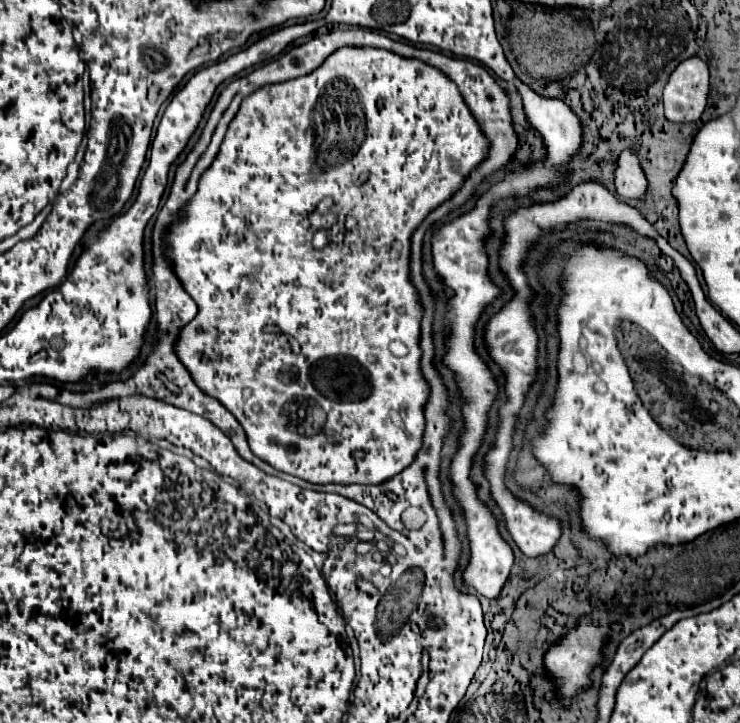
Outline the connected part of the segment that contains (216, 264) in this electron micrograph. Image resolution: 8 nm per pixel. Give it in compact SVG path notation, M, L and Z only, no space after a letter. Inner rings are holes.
M345 45L345 47L341 47L341 49L337 49L337 51L335 51L335 53L331 53L331 55L329 55L329 57L327 57L327 59L325 59L325 61L323 61L323 63L321 63L321 65L319 65L319 67L317 67L317 69L315 69L315 71L313 71L313 73L309 73L309 75L305 75L305 77L297 77L297 79L293 79L293 81L283 81L283 83L277 83L277 85L263 85L263 87L261 87L261 89L257 89L257 91L253 91L253 93L251 93L251 95L249 95L249 97L245 97L245 101L243 101L243 103L241 103L241 107L239 107L239 111L237 111L237 115L235 115L235 117L233 117L233 121L231 121L231 123L229 123L229 129L227 129L227 133L225 133L225 139L223 139L223 143L221 143L221 149L219 149L219 153L217 153L217 157L215 157L215 161L213 161L213 163L211 163L211 167L209 167L209 169L207 169L207 171L205 171L205 173L203 173L203 175L201 175L201 179L199 179L199 187L197 187L197 193L195 193L195 197L193 197L193 199L189 199L189 203L185 203L185 207L181 207L181 211L179 211L179 217L177 217L177 221L173 221L173 225L169 225L169 229L167 229L167 231L165 231L165 235L163 235L163 253L165 253L165 259L167 259L167 261L171 261L171 265L173 265L173 273L177 273L177 279L179 279L179 281L181 281L181 287L183 287L183 289L185 289L185 291L187 291L187 293L189 293L189 295L191 295L191 297L193 297L193 299L195 299L195 303L197 303L197 307L199 307L199 313L197 313L197 315L195 315L195 321L191 321L191 323L187 323L187 325L185 325L185 327L181 327L181 331L179 331L179 337L177 337L177 341L175 341L175 353L177 353L177 357L179 357L179 361L181 361L181 363L183 363L183 365L185 365L185 367L187 367L187 369L189 369L189 373L191 373L191 377L193 377L193 381L195 381L195 383L197 383L197 387L199 387L199 389L201 389L201 391L203 391L203 393L205 393L205 395L209 395L209 397L213 397L213 399L217 399L217 401L219 401L219 403L221 403L221 405L223 405L223 407L225 407L225 409L227 409L227 411L229 411L229 413L233 413L233 417L235 417L235 419L237 419L237 421L239 421L239 423L241 423L241 427L243 427L243 431L245 431L245 435L247 435L247 443L249 443L249 447L251 447L251 451L253 451L253 453L255 453L255 455L257 455L257 457L259 457L259 459L263 459L263 461L267 461L267 463L269 463L269 465L271 465L271 467L275 467L275 469L279 469L279 471L285 471L285 473L289 473L289 475L295 475L295 477L299 477L299 479L303 479L303 481L309 481L309 483L317 483L317 485L327 485L327 483L337 483L337 485L381 485L381 481L387 481L387 479L389 479L389 477L395 477L395 475L397 475L397 473L401 473L401 471L403 471L403 469L407 469L407 465L411 465L411 463L413 463L413 461L415 461L415 457L417 457L417 453L419 453L419 449L421 449L421 445L423 445L423 433L425 433L425 415L423 415L423 409L425 409L425 405L427 405L427 401L429 401L429 393L431 393L431 389L429 389L429 383L427 383L427 381L425 381L425 377L423 377L423 371L421 371L421 357L423 357L423 351L421 351L421 345L419 345L419 343L421 343L421 319L423 319L423 307L421 307L421 301L419 301L419 289L417 289L417 287L415 287L415 285L413 285L413 281L411 281L411 269L409 269L409 263L411 263L411 235L413 235L413 233L415 233L415 231L417 231L417 227L419 227L419 225L421 225L421 223L423 223L423 221L425 221L425 217L427 217L427 215L429 215L429 213L431 213L431 211L433 211L433 209L437 209L437 207L439 207L439 205L441 205L441 203L445 203L445 201L449 201L449 199L451 199L451 197L453 197L453 195L455 195L455 193L457 193L457 191L459 191L459 185L461 185L461 181L463 181L463 179L465 179L465 177L467 177L467 173L471 173L471 171L473 171L473 169L475 169L475 167L479 167L479 165L481 165L481 163L483 163L483 161L485 161L485 159L487 159L487 155L489 155L489 149L491 149L491 141L489 141L489 139L485 139L485 133L483 133L483 131L481 131L481 125L477 125L477 119L475 119L475 117L473 117L473 113L469 113L469 107L467 107L467 105L465 105L465 101L463 101L463 99L461 99L461 91L459 91L459 89L457 89L457 85L453 85L453 81L449 81L449 77L445 77L445 73L441 73L441 69L437 69L437 67L431 67L431 65L425 65L425 63L423 63L423 61L415 61L415 59L411 59L411 57L401 57L401 55L397 55L397 53L393 53L393 51L385 51L385 49L377 49L377 47L353 47L353 45L351 45L351 47L349 47L349 45ZM361 175L369 175L369 177L367 177L367 179L365 179L365 183L361 183L361 185L357 185L357 183L359 183L359 181L361 181ZM313 209L315 209L315 212L317 212L317 213L319 213L319 214L321 214L321 215L326 215L326 214L328 214L328 213L329 213L329 215L327 215L327 217L319 217L319 215L309 215L309 213L311 213L311 211L313 211ZM317 227L325 227L325 229L327 229L327 231L329 231L329 233L331 233L331 245L329 245L329 247L327 247L327 249L323 249L323 248L324 248L324 247L325 247L325 246L326 246L326 245L327 245L327 244L328 244L328 243L329 243L329 242L330 242L330 241L329 241L329 238L328 238L328 235L327 235L327 233L326 233L326 231L325 231L325 230L324 230L324 229L318 229L318 230L316 230L316 231L315 231L315 232L314 232L314 235L313 235L313 239L312 239L312 245L313 245L313 247L311 247L311 233L313 233L313 229L317 229ZM395 239L397 239L397 241L401 241L401 243L403 243L403 251L401 251L401 253L395 253L395 251L393 251L393 249L391 249L391 243L393 243L393 241L395 241ZM393 341L401 341L401 343L403 343L403 345L407 345L407 349L409 349L409 353L407 353L407 355L405 355L405 357L395 357L395 355L393 355L393 353L391 353L391 351L389 351L389 345L391 345L391 343L393 343ZM355 449L363 449L363 451L365 451L365 457L355 457Z

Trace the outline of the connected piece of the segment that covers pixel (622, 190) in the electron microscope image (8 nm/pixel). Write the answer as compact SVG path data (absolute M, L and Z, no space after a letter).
M625 149L617 159L615 187L623 199L643 199L649 187L635 149Z

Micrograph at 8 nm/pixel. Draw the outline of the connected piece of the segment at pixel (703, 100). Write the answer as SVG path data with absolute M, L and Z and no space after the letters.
M697 55L681 61L663 89L665 117L675 123L697 121L707 105L707 93L709 65Z

